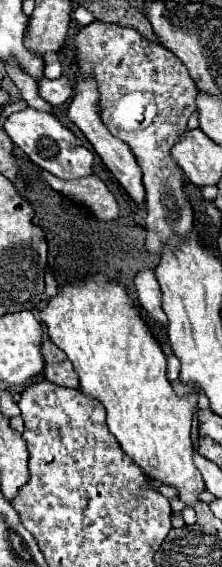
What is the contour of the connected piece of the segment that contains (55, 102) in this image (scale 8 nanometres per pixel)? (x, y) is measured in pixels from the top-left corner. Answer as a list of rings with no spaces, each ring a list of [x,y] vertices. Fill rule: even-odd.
[[[59,77],[59,79],[43,79],[39,81],[39,95],[49,101],[53,107],[63,105],[67,99],[73,97],[73,85],[69,77]]]

